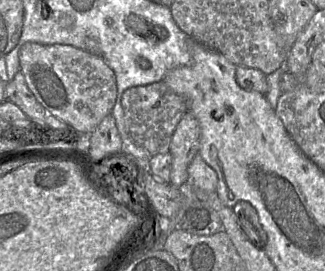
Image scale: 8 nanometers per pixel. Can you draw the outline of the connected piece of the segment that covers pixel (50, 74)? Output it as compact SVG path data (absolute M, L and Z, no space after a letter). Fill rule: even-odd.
M25 43L19 53L20 72L37 101L77 133L93 132L116 102L113 70L99 55L69 45Z

